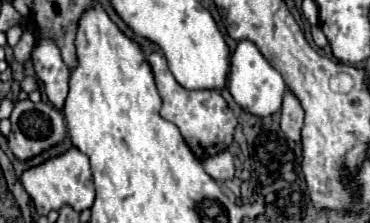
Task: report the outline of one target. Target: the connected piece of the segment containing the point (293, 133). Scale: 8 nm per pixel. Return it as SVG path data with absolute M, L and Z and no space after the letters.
M286 91L282 111L280 111L280 127L292 141L300 141L302 125L304 125L304 111L298 99L290 91Z

